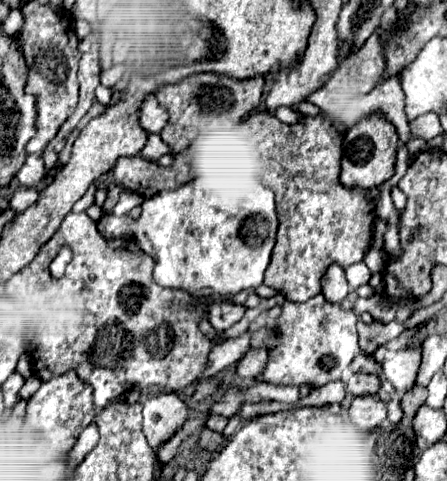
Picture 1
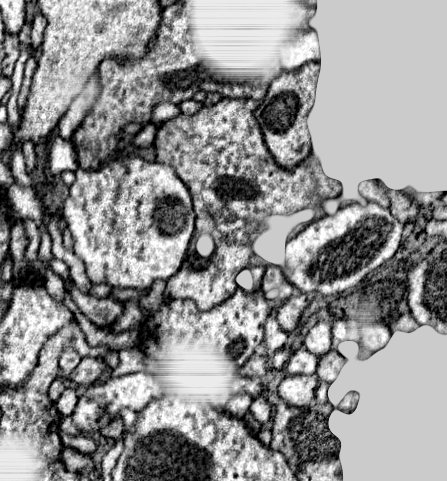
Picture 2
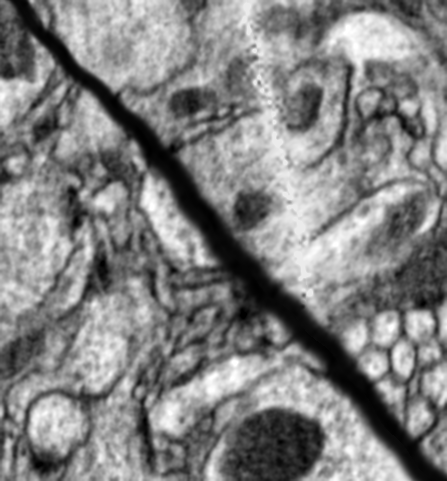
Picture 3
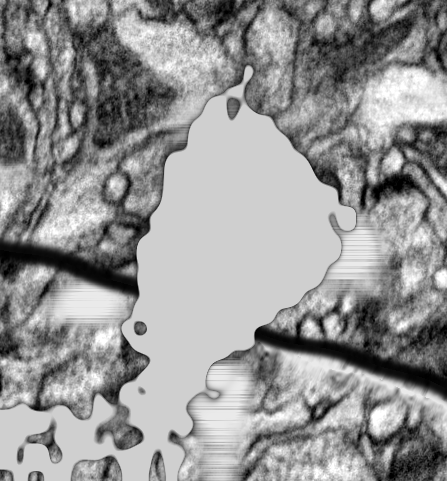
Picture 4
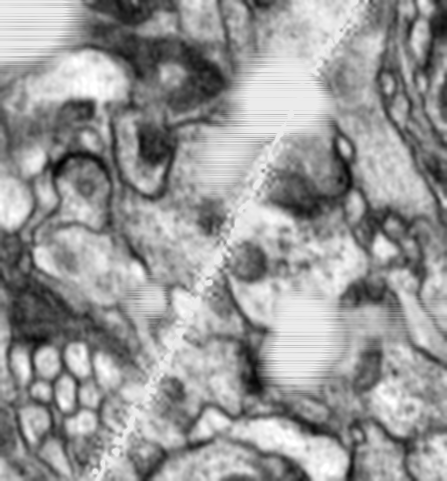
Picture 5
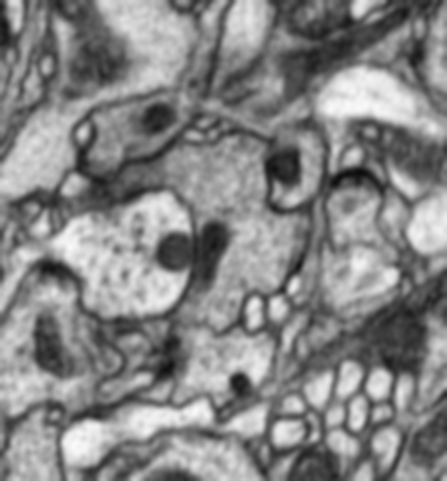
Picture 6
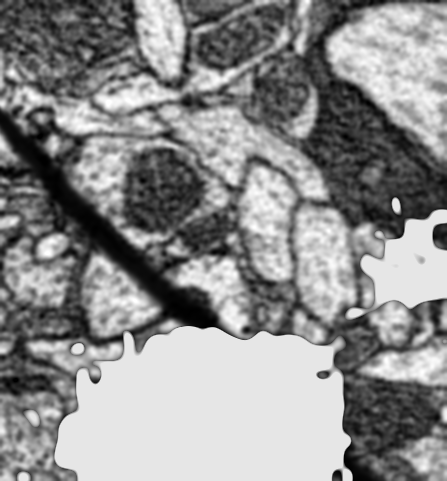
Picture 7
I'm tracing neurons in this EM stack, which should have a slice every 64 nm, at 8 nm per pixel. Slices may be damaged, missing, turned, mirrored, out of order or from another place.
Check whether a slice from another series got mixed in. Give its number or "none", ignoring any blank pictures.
7

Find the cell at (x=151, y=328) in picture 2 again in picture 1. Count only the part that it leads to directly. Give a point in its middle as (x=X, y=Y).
(x=317, y=339)

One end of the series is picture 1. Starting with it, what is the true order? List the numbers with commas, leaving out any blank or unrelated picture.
1, 4, 6, 5, 3, 2

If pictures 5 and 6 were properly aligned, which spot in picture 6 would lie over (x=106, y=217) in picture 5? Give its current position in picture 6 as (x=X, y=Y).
(x=327, y=233)

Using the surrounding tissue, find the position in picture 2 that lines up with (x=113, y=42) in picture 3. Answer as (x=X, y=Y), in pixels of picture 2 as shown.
(x=92, y=19)

